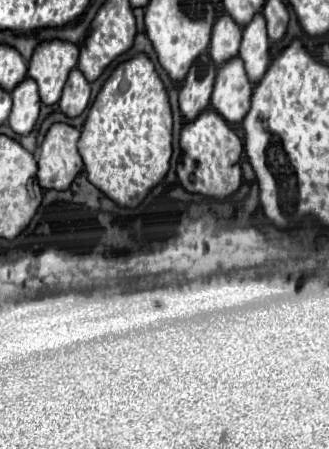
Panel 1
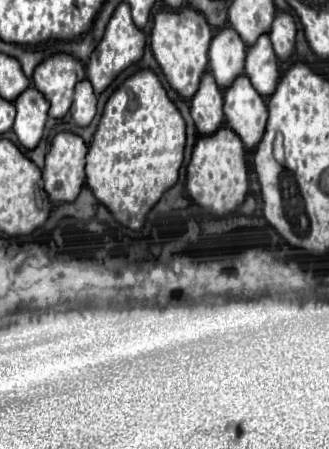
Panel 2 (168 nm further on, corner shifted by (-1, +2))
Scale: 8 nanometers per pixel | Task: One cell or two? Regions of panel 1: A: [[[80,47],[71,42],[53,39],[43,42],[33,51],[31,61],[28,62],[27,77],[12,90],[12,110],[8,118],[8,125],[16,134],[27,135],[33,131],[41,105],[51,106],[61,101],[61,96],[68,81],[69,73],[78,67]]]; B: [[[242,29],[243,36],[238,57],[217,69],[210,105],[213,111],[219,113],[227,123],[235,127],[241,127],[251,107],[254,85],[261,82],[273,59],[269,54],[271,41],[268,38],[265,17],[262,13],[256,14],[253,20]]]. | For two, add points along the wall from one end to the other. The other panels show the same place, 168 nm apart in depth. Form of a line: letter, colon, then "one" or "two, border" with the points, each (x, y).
A: two, border (27, 77), (36, 84), (42, 103)
B: two, border (237, 57), (242, 61), (246, 76), (253, 85)

